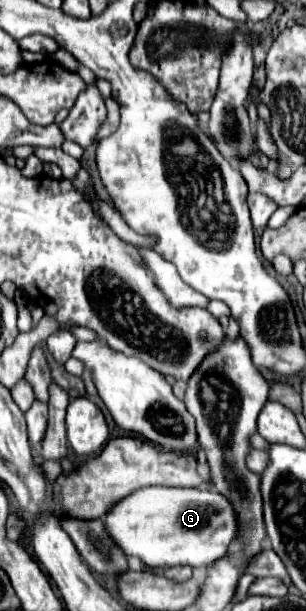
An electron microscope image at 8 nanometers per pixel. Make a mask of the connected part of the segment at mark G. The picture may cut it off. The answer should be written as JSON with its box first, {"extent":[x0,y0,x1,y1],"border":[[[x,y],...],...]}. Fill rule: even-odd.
{"extent":[102,488,238,568],"border":[[[202,488],[136,490],[130,498],[114,504],[102,522],[128,556],[138,556],[150,568],[208,568],[210,562],[224,558],[228,546],[238,538],[238,516],[232,502],[218,490]]]}

